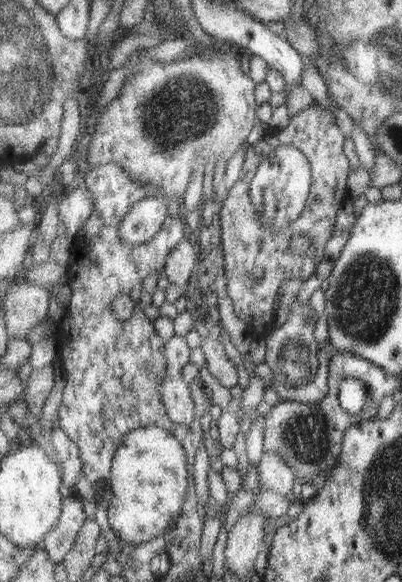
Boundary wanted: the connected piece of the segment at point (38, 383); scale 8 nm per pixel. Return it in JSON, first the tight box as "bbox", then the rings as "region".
{"bbox":[25,362,55,418],"region":[[[50,362],[41,369],[33,369],[28,378],[25,400],[28,404],[29,414],[41,418],[41,409],[49,399],[49,393],[55,385],[55,369]]]}

